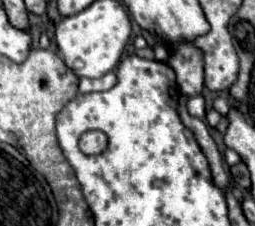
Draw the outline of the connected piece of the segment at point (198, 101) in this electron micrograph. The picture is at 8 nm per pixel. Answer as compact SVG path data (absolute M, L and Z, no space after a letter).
M202 95L190 97L190 99L188 99L188 111L190 111L192 117L204 119L204 97L202 97Z

